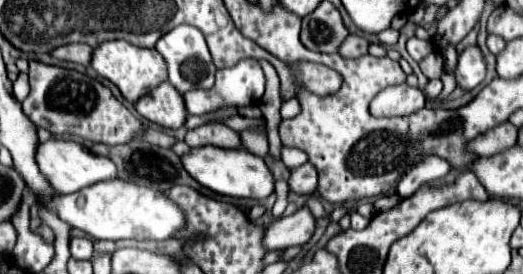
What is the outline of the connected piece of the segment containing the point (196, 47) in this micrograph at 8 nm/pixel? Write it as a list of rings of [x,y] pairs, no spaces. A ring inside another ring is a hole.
[[[178,25],[172,31],[168,31],[166,35],[162,35],[156,43],[156,51],[162,55],[162,59],[166,61],[168,67],[168,81],[170,85],[174,85],[176,91],[186,93],[192,87],[202,87],[202,89],[210,89],[214,85],[214,73],[216,67],[212,63],[210,51],[206,47],[204,35],[192,27],[192,25]]]

